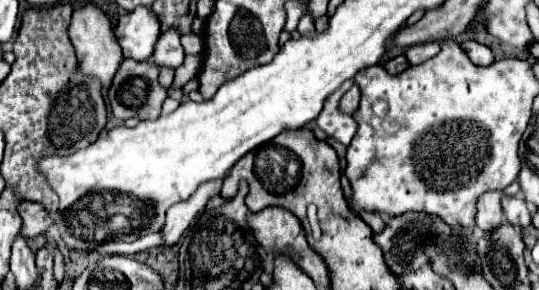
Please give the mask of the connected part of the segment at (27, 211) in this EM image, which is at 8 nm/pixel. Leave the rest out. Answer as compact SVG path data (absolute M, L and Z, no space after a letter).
M21 201L19 215L23 217L21 233L25 237L37 237L37 235L45 233L53 225L53 219L49 217L47 209L43 205L39 205L39 203L33 203L33 201Z

